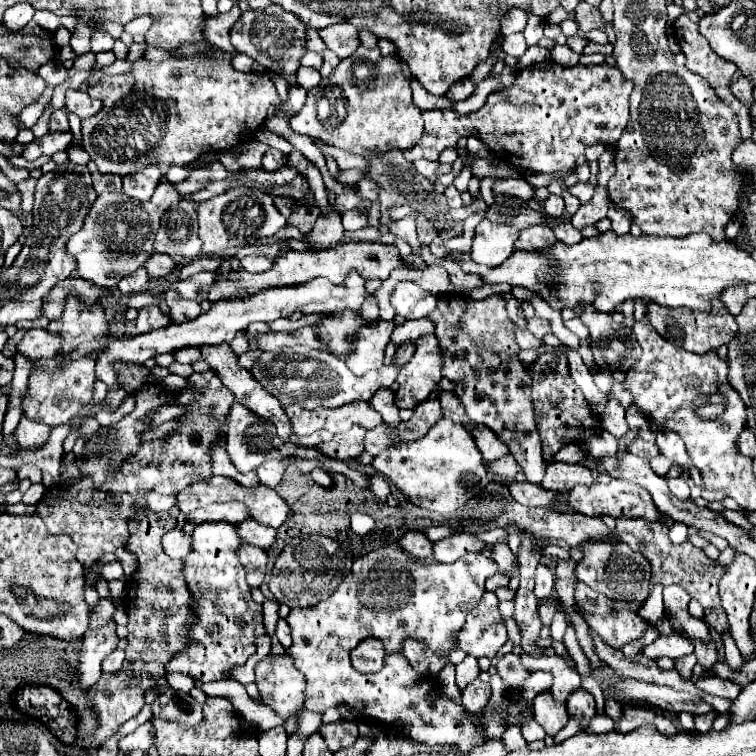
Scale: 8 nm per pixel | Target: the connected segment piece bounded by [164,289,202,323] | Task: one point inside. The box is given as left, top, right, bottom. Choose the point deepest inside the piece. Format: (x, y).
(180, 310)

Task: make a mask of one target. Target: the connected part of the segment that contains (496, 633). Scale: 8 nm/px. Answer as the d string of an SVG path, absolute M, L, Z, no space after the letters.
M486 593L456 635L456 647L474 657L492 659L506 643L506 625L498 611L498 597Z

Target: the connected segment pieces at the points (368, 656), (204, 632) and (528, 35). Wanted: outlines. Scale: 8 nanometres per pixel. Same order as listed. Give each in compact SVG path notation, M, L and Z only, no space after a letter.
M368 637L352 649L352 665L360 673L376 673L384 665L384 645L376 637Z
M204 521L194 529L192 535L192 551L186 557L184 563L184 577L188 581L188 589L194 597L192 611L196 613L196 623L190 629L190 643L184 653L176 653L172 661L168 663L168 673L184 673L190 675L196 681L220 681L220 679L232 679L232 669L240 667L256 653L254 639L258 635L264 635L264 623L262 623L262 605L256 605L250 595L250 587L246 583L246 571L240 563L236 551L242 545L242 537L238 535L238 525L226 523L226 521Z
M528 15L528 23L526 23L526 29L524 29L524 39L526 39L526 45L532 47L536 45L540 39L542 39L542 19L538 15Z

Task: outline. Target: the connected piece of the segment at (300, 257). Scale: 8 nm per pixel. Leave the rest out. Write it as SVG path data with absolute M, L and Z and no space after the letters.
M344 243L344 245L336 245L332 249L322 249L322 251L288 251L274 261L274 267L270 271L252 275L252 273L246 273L244 269L240 269L238 273L232 271L230 277L218 275L218 279L210 287L208 301L214 303L214 301L228 297L228 295L234 295L242 289L256 293L256 291L270 289L270 287L300 285L300 283L306 283L306 281L316 279L316 277L326 277L332 283L342 283L346 273L352 269L356 269L366 281L372 281L372 279L384 281L384 279L388 279L390 271L398 265L406 265L406 263L400 261L400 253L398 253L396 245L382 245L382 243Z

